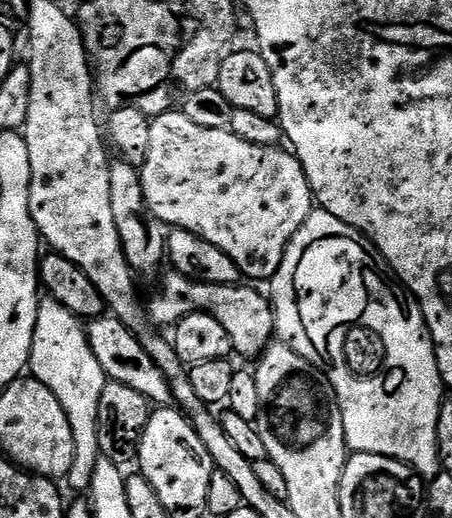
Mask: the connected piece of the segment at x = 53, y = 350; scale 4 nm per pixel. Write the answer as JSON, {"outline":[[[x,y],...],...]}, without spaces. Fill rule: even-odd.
{"outline":[[[42,300],[37,306],[27,369],[36,381],[51,391],[51,395],[55,395],[55,399],[59,399],[67,415],[67,423],[71,423],[75,459],[71,463],[67,484],[73,489],[88,490],[95,475],[95,463],[102,456],[99,447],[99,395],[103,395],[107,378],[103,367],[99,367],[99,359],[95,359],[95,351],[91,351],[89,335],[82,318],[58,301]]]}

